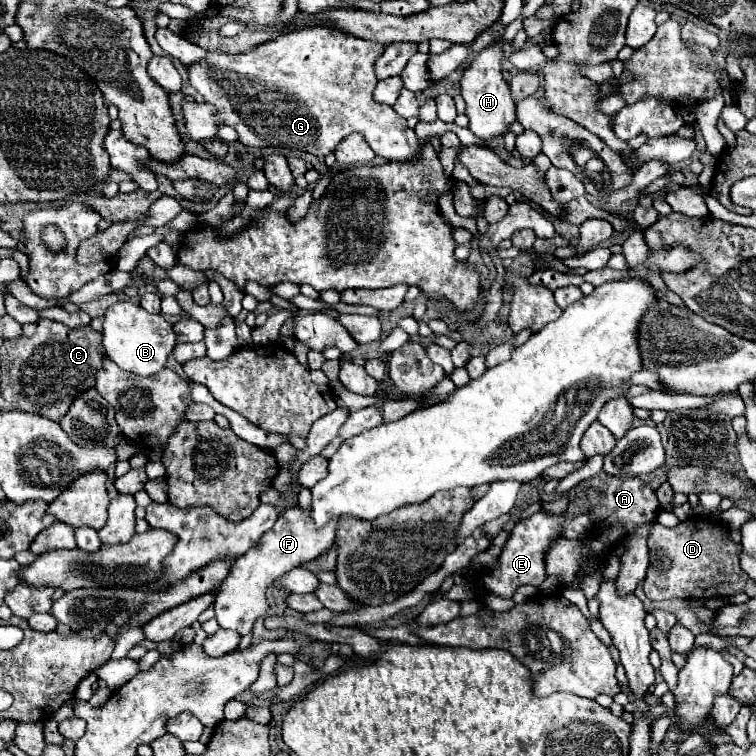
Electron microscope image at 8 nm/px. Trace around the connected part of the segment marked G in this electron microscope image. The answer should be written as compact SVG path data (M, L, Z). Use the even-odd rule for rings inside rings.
M315 25L281 35L281 39L273 39L273 43L265 43L265 47L257 47L257 51L245 55L217 55L217 51L211 51L205 63L189 67L189 83L207 103L217 107L219 121L231 125L239 133L239 141L247 147L287 147L325 157L335 151L345 135L361 133L375 155L387 161L411 161L419 153L415 131L407 127L407 121L393 107L373 101L373 87L378 82L374 63L383 51L384 46L379 43L345 35L333 27Z

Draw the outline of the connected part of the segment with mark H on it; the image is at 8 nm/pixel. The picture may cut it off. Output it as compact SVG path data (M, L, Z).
M501 45L485 47L477 53L475 59L465 67L461 77L461 95L467 103L467 117L469 117L469 129L483 141L489 141L491 137L501 137L507 133L509 125L517 119L515 117L515 103L511 101L509 83L501 75L501 57L503 49Z

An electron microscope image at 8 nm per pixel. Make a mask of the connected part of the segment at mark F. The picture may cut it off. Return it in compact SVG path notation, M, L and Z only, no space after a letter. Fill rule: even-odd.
M299 507L287 509L283 513L281 519L277 519L277 523L273 525L271 531L267 531L257 547L253 547L253 551L247 551L241 559L233 561L233 567L229 571L229 575L225 577L225 581L221 583L217 597L215 597L215 617L221 629L233 629L237 631L241 637L249 635L253 631L253 623L259 617L267 615L269 603L265 597L267 587L283 577L285 573L289 573L291 569L317 559L319 555L323 555L325 551L329 551L333 547L333 535L335 535L335 523L339 519L333 519L333 523L325 525L321 531L317 531L313 527L311 515L301 511Z

